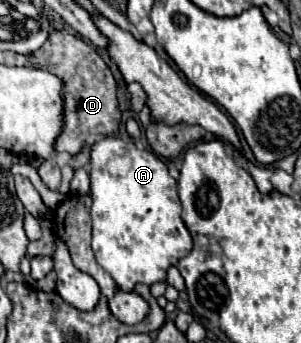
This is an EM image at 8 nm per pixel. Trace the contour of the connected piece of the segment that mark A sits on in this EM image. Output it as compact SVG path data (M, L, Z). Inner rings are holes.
M101 138L101 140L95 142L93 148L91 148L91 198L93 198L93 206L91 206L91 220L93 220L93 252L95 252L95 258L97 258L97 264L99 264L105 272L109 272L111 278L113 278L113 280L117 282L117 286L119 286L119 292L113 296L111 310L113 310L113 314L115 314L121 322L125 322L125 324L139 324L141 318L145 318L145 314L149 312L149 306L147 306L147 302L145 302L139 294L133 292L135 284L147 284L147 286L151 286L151 284L155 284L155 282L167 280L167 270L169 270L171 266L175 266L175 264L179 262L179 258L187 256L187 254L191 252L191 248L193 248L191 234L189 234L189 230L185 228L185 224L181 222L181 202L179 202L179 196L177 196L177 182L169 176L167 166L165 166L153 152L139 150L139 148L133 144L133 140L125 142L125 140L121 140L121 138ZM111 160L117 160L115 166L107 166Z

